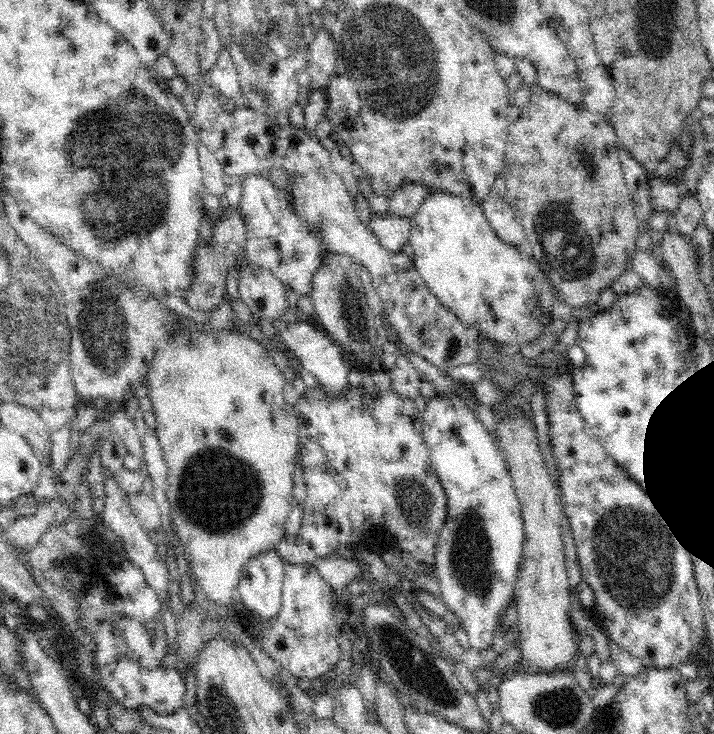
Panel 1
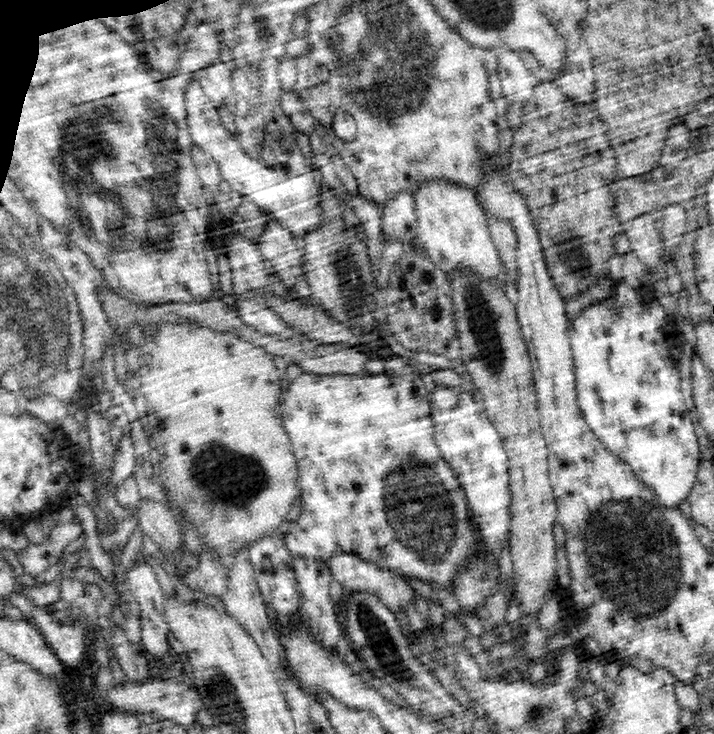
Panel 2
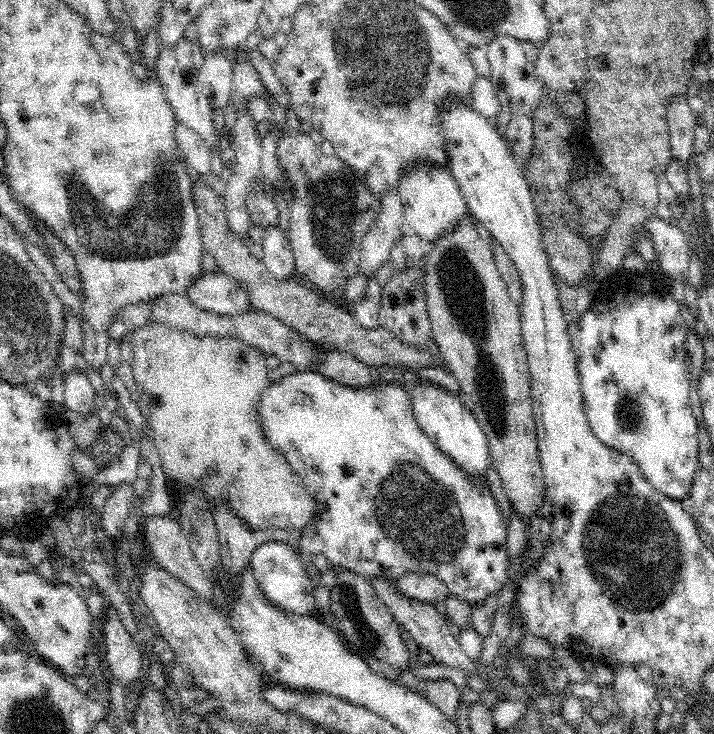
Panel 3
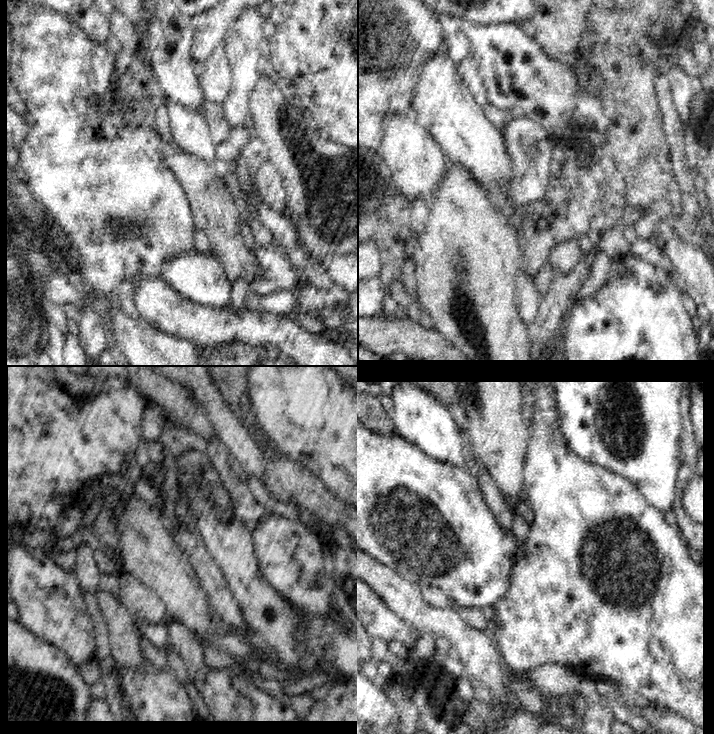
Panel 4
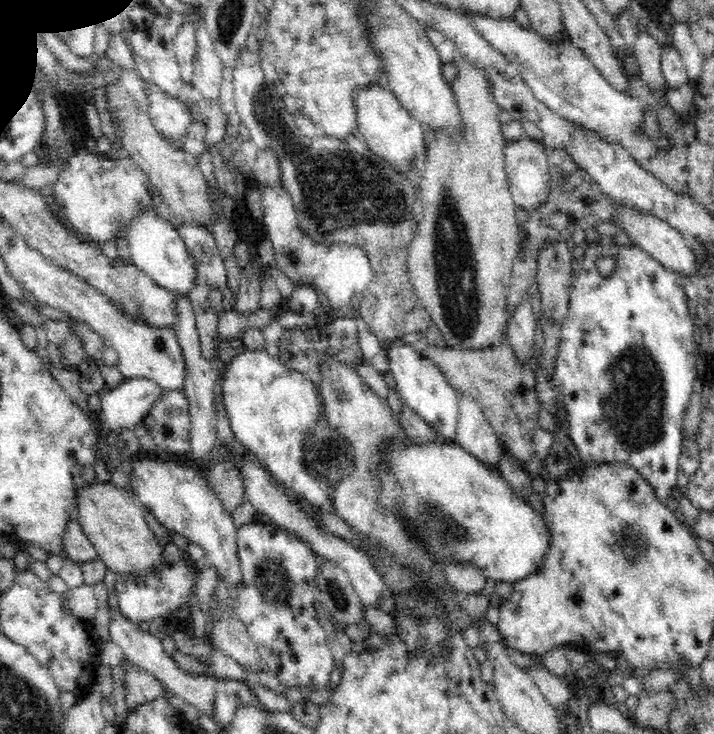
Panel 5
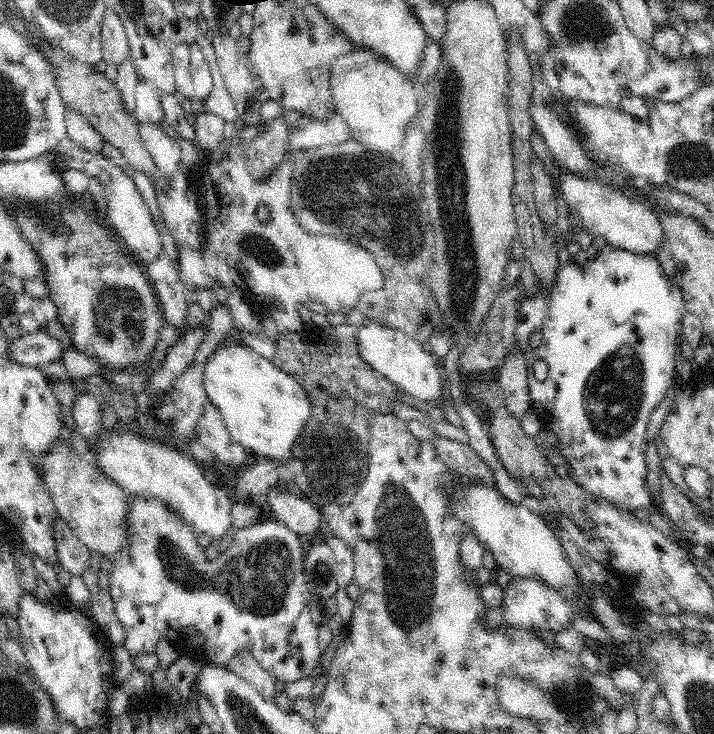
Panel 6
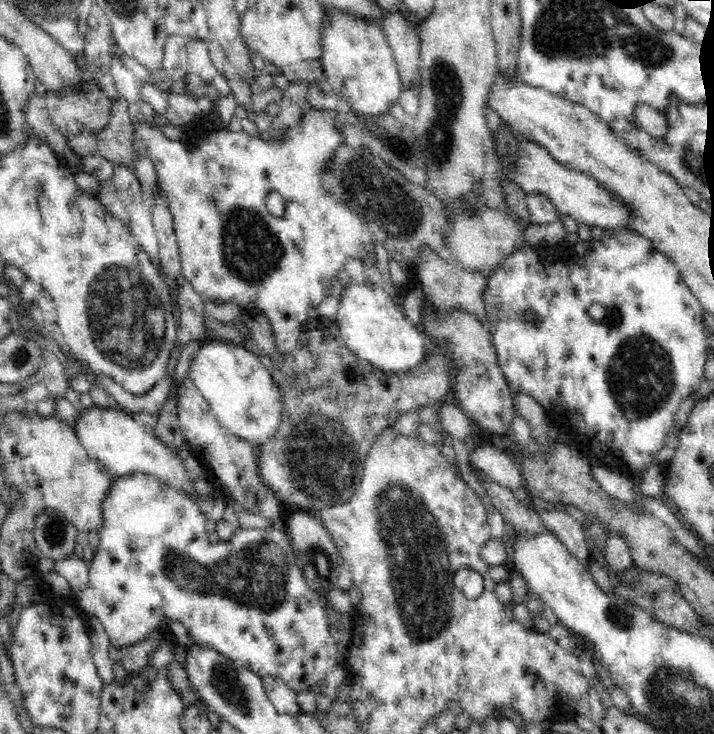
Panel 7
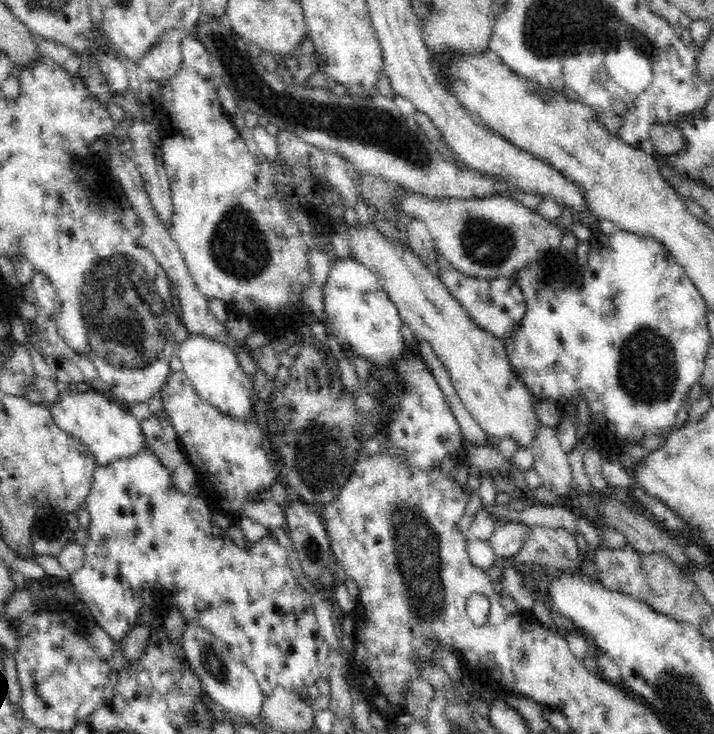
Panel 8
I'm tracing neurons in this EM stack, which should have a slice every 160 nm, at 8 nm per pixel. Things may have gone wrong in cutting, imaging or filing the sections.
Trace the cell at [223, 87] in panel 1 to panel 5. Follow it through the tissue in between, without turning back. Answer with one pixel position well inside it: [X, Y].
[209, 74]

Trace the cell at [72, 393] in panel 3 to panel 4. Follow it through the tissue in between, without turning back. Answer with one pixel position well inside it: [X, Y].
[75, 360]

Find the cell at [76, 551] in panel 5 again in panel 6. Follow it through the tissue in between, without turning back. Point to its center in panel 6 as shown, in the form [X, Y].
[73, 554]

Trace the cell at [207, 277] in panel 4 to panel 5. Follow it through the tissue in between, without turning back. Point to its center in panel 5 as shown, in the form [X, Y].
[156, 247]

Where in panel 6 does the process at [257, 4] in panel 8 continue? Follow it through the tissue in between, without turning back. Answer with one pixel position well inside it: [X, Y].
[290, 45]

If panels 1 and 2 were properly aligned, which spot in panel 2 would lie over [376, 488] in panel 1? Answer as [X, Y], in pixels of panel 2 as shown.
[380, 481]

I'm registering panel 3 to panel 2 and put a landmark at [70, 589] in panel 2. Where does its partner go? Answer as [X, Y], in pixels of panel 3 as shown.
[71, 596]

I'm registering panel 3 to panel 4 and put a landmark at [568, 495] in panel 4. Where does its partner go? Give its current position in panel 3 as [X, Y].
[579, 481]

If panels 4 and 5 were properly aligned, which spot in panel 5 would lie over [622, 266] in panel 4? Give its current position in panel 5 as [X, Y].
[620, 273]

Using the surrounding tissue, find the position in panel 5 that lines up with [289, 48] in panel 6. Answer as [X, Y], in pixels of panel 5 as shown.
[298, 40]

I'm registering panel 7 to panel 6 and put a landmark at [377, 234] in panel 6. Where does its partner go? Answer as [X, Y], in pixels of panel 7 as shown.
[375, 219]

